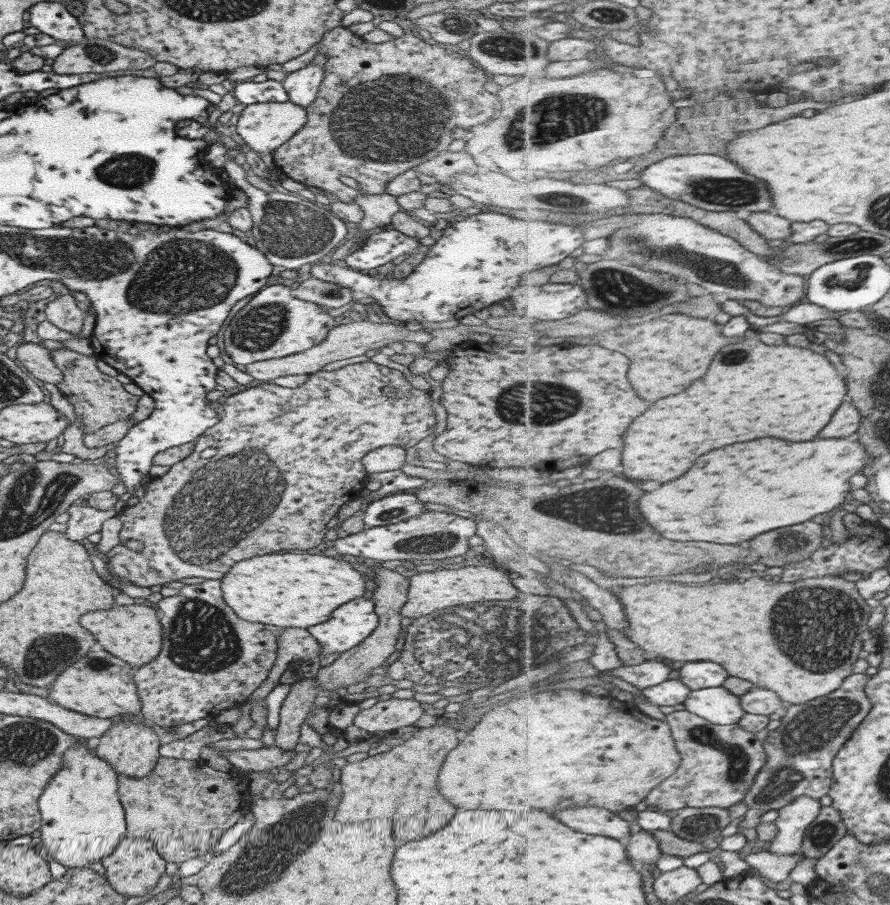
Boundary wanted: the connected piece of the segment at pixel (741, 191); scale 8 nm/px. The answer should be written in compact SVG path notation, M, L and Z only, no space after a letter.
M715 154L665 156L660 162L643 169L638 180L665 197L709 211L727 212L743 209L747 212L765 212L773 208L771 194L763 180L755 180L751 174L745 174L731 160Z

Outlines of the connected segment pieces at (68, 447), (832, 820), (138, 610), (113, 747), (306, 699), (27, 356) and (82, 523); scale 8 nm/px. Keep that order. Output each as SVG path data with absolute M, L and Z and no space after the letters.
M76 416L74 423L65 427L61 434L61 438L59 439L60 452L73 454L73 456L81 458L81 460L95 460L95 458L104 456L107 451L114 450L118 446L116 442L98 448L85 448L82 442L82 436L84 435L82 430L82 422Z
M832 804L824 806L813 824L805 833L802 854L820 859L825 856L845 835L848 828L843 815Z
M133 603L111 608L87 612L79 618L79 624L89 630L93 640L99 643L107 654L123 660L131 668L136 669L153 660L161 651L162 630L158 620L157 609L154 606L144 606Z
M140 714L137 716L117 716L114 723L103 734L93 741L93 751L99 758L111 763L116 775L123 774L129 778L145 778L155 766L159 736L147 723L151 723Z
M313 679L295 681L281 704L273 744L282 750L292 750L298 743L300 724L307 716L320 686Z
M24 342L17 345L16 362L24 366L31 376L43 383L57 384L62 381L62 372L54 365L50 350L39 343Z
M117 502L117 506L113 507L111 511L100 511L91 508L89 505L80 506L79 504L69 505L66 508L69 514L66 521L66 537L68 539L77 541L78 543L87 543L87 536L93 532L99 531L101 524L111 516L116 516L125 504Z

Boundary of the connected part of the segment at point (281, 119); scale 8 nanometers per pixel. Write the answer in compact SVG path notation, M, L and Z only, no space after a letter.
M289 100L248 104L240 111L236 123L236 133L244 140L247 149L262 155L272 153L305 124L306 112L307 109L293 104Z

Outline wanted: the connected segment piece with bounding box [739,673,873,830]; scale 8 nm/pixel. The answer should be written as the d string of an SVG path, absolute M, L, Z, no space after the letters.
M853 674L839 690L831 694L807 704L788 706L780 726L772 730L765 740L770 760L759 772L755 785L744 799L749 810L739 824L741 830L753 827L757 830L763 814L769 810L778 811L795 798L823 798L830 794L835 785L835 757L873 709L873 703L866 693L870 678L869 674Z

